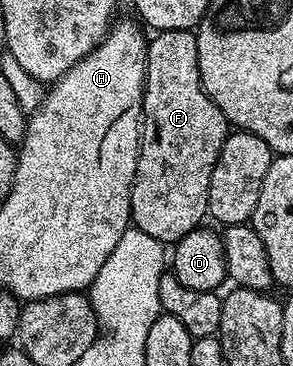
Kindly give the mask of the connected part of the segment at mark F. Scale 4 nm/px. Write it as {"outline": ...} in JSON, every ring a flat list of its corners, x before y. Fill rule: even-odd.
{"outline":[[165,29,154,36,147,43,147,87,143,91,139,158,131,188,131,219,134,228,145,231,145,235,174,243,200,228,208,216,209,175,213,175,213,163,221,155,229,123,203,90,195,33]]}

